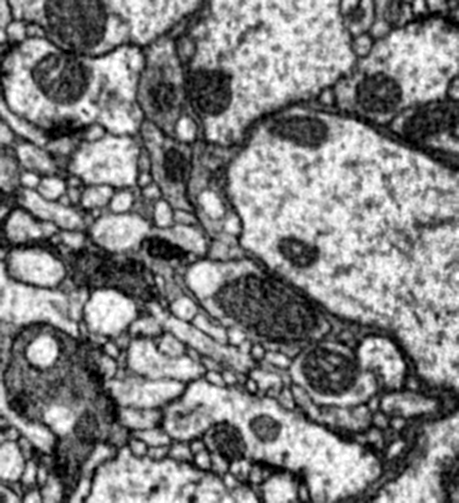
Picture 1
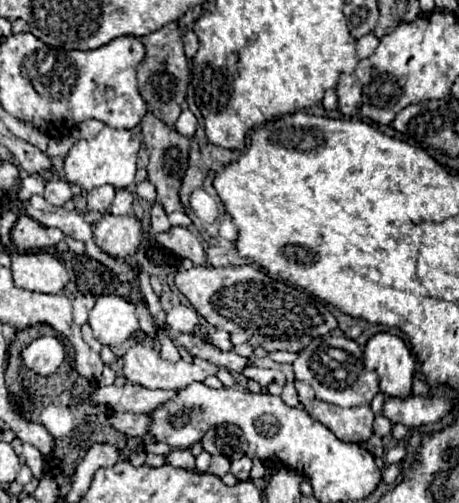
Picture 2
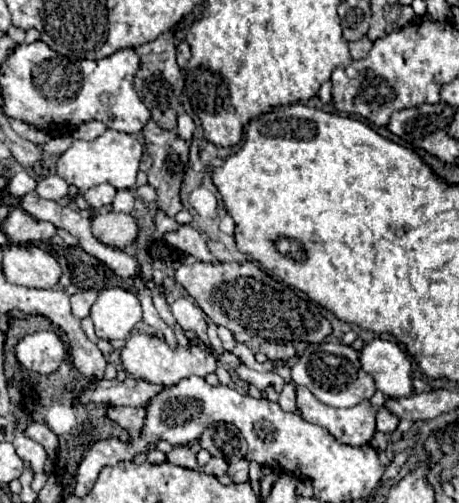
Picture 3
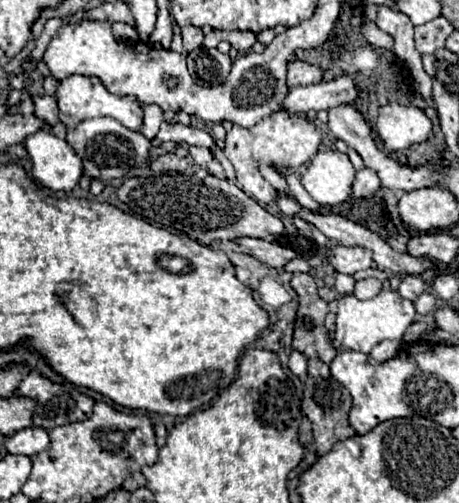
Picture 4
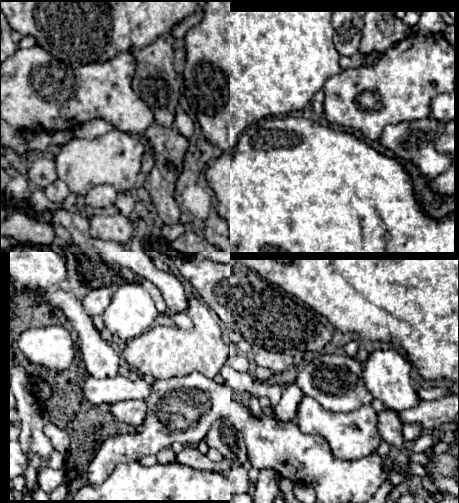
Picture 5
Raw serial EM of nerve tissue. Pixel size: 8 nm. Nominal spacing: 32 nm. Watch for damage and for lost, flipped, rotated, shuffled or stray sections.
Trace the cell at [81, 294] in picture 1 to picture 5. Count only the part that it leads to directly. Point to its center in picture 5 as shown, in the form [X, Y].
[96, 303]

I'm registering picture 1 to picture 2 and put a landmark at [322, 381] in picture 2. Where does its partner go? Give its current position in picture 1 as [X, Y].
[319, 385]

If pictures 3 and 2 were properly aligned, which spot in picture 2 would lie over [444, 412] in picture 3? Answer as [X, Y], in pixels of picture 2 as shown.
[443, 419]

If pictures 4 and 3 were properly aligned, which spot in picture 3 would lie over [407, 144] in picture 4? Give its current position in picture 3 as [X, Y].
[39, 333]

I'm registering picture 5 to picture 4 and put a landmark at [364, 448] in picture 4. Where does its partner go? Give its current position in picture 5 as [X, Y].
[126, 34]

